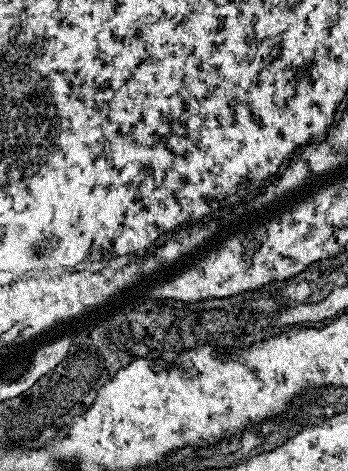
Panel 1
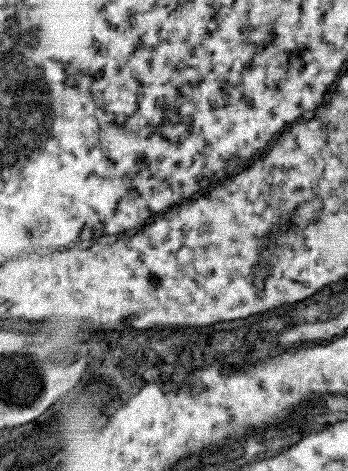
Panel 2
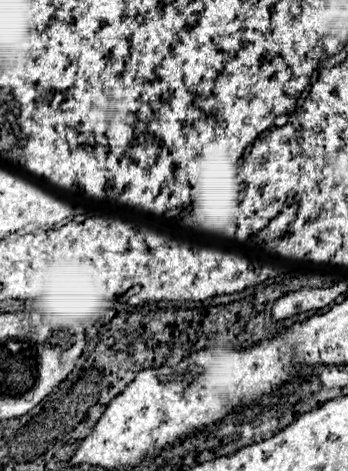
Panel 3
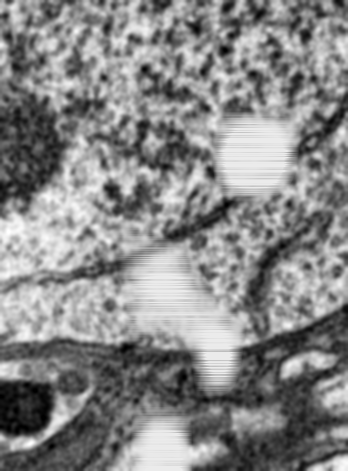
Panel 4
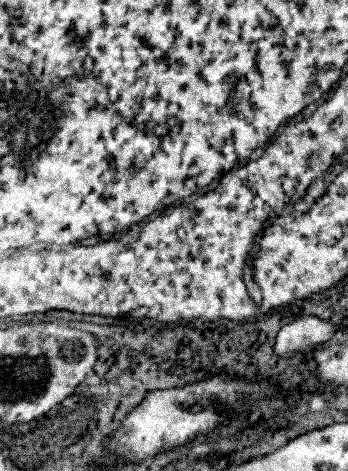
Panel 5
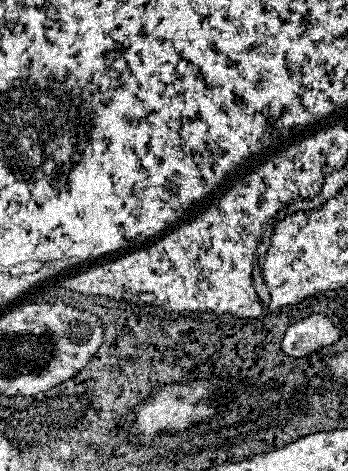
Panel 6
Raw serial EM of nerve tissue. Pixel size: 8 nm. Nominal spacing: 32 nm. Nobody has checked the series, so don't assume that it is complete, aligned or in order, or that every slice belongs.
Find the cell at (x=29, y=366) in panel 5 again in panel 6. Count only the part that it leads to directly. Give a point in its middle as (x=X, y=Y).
(x=14, y=351)

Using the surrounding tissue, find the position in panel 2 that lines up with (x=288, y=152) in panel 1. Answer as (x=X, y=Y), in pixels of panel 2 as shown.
(x=277, y=129)

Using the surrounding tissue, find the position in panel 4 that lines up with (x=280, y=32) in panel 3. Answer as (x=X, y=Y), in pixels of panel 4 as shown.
(x=313, y=57)

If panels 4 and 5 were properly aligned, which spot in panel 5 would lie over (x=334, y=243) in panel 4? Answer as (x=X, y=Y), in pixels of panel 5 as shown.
(x=331, y=213)

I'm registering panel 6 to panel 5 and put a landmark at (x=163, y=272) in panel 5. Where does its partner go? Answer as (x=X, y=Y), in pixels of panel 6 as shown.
(x=173, y=263)

